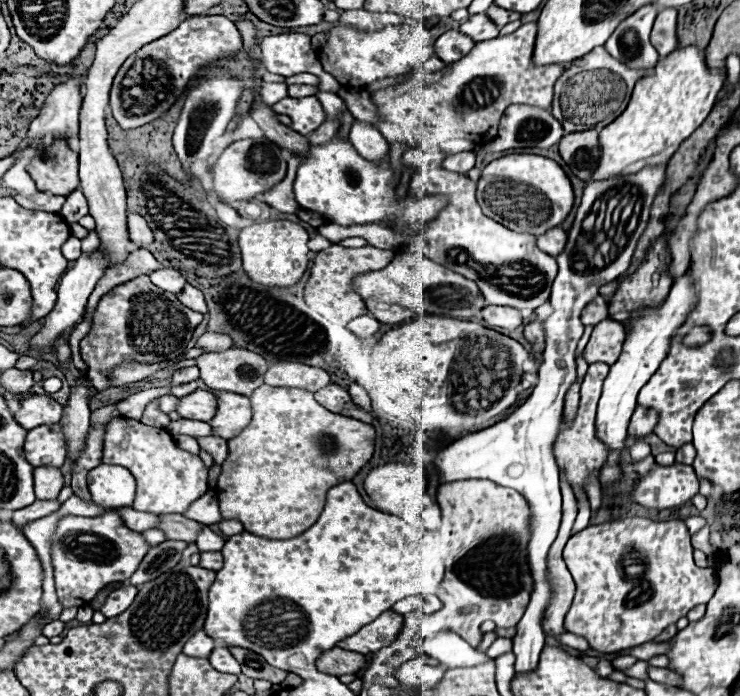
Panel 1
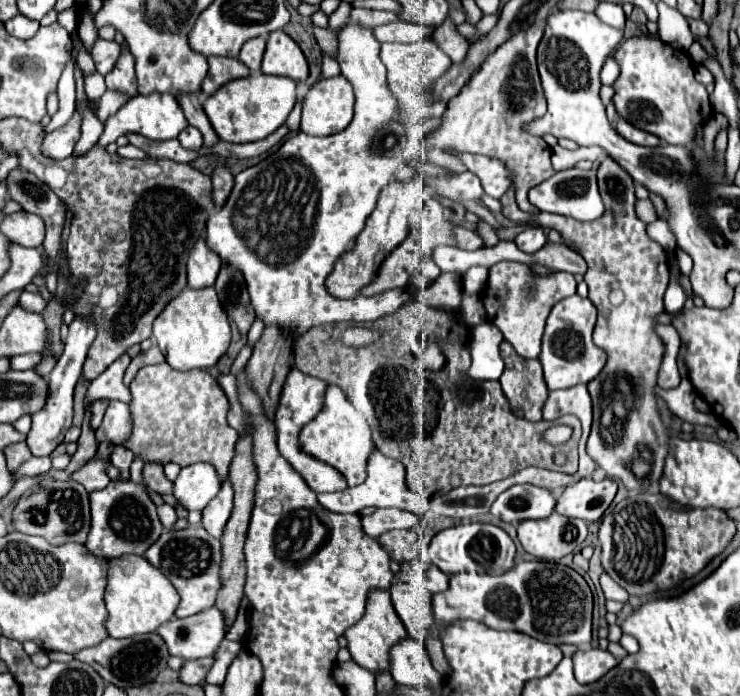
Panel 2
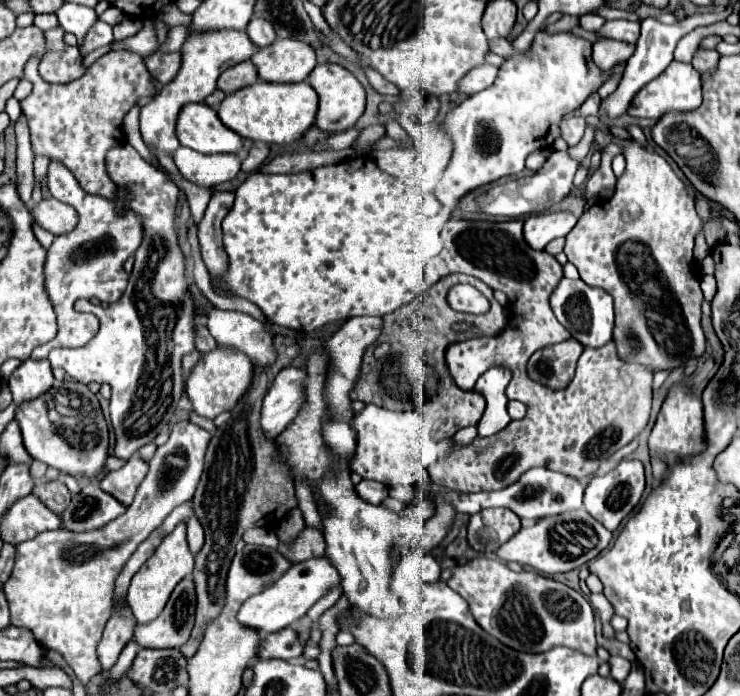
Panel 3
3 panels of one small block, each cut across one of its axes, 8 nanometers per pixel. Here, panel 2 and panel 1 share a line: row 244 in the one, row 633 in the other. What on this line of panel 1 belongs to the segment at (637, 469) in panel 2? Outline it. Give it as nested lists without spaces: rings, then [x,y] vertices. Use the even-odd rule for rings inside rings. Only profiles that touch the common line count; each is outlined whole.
[[[624,518],[574,534],[564,548],[564,562],[576,582],[576,596],[566,614],[568,632],[584,636],[590,646],[602,654],[634,648],[654,640],[664,628],[676,624],[698,604],[706,604],[716,592],[716,572],[698,568],[692,560],[692,544],[688,528],[682,520],[652,522],[648,518]]]

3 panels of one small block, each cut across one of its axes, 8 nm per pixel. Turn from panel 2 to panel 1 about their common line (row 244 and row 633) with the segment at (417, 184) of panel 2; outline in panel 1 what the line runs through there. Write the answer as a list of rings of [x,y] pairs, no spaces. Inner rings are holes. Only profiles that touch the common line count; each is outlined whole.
[[[388,610],[382,616],[378,616],[378,620],[360,628],[356,634],[340,640],[338,646],[344,650],[360,652],[360,654],[372,654],[384,648],[384,644],[390,644],[398,636],[400,628],[402,628],[402,616]]]

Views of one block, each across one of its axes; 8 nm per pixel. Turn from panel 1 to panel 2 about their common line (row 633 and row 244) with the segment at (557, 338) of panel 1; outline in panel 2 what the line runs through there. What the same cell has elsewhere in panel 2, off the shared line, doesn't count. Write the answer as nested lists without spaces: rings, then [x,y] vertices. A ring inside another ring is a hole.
[[[528,226],[526,230],[522,230],[516,236],[514,242],[518,244],[518,248],[522,252],[530,252],[532,254],[532,252],[540,250],[546,244],[546,234],[544,234],[544,230],[540,226]]]

